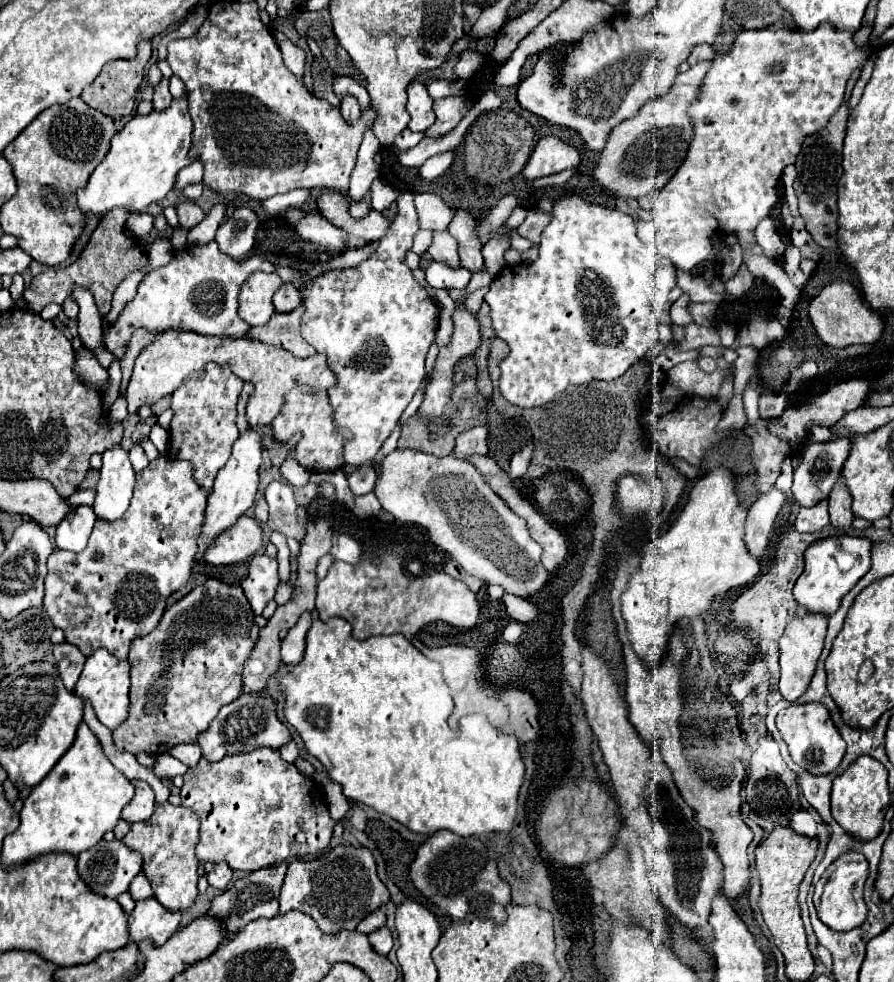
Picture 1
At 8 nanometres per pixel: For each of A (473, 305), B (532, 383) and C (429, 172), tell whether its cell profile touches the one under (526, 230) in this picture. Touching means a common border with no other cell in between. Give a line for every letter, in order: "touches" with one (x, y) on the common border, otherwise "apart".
A: apart
B: touches (544, 229)
C: apart

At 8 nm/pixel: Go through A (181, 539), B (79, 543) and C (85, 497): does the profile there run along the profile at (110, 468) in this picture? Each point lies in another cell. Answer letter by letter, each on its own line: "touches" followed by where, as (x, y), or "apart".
A: touches (126, 508)
B: touches (94, 512)
C: touches (94, 497)

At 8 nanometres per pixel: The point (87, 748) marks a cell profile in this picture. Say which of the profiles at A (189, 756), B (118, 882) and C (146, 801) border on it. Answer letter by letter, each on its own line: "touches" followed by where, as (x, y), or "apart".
A: apart
B: touches (89, 847)
C: touches (129, 801)

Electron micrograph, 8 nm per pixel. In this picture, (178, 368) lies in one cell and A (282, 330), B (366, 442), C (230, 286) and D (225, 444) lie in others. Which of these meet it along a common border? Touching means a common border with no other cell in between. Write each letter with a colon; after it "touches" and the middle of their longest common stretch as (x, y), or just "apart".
A: touches (281, 347)
B: touches (329, 368)
C: touches (203, 334)
D: touches (203, 372)

